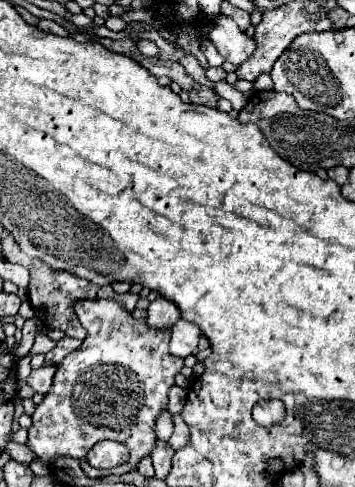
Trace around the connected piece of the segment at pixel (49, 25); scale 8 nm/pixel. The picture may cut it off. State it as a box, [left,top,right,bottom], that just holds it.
[37,20,69,36]

